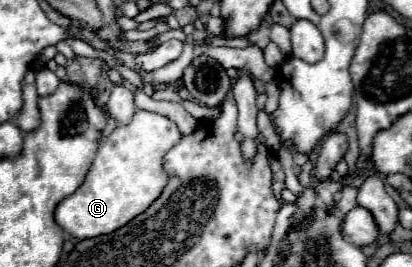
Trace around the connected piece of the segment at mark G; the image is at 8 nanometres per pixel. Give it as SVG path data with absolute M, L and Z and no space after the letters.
M139 110L129 124L115 128L111 136L99 144L97 158L93 160L85 182L77 192L59 202L55 210L57 224L77 240L109 234L125 226L159 198L169 180L167 170L163 168L163 156L179 140L181 132L175 122L167 116Z

